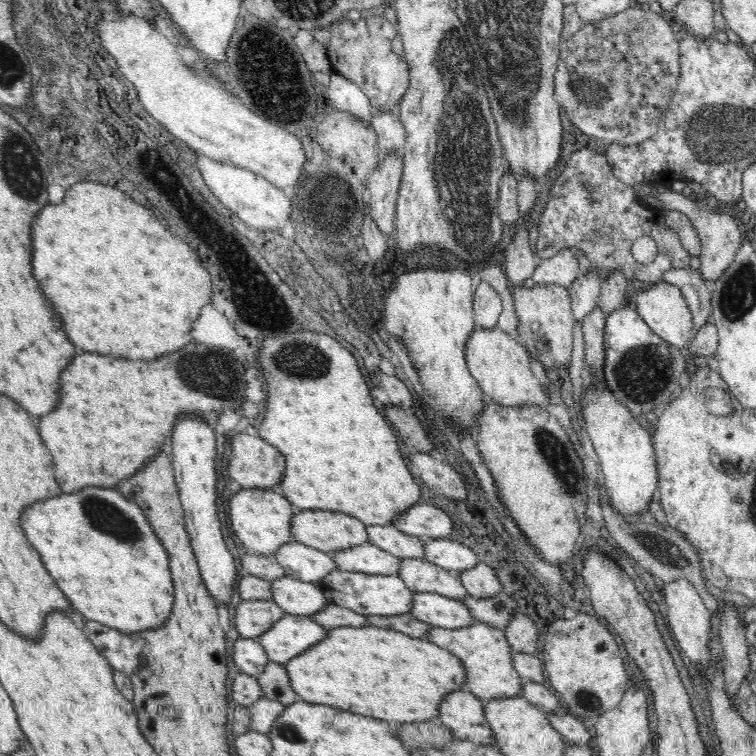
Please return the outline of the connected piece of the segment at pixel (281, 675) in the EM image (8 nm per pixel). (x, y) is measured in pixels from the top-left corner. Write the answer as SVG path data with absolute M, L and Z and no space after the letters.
M269 661L264 670L256 676L263 696L270 700L277 700L284 705L298 702L300 698L290 686L285 665Z

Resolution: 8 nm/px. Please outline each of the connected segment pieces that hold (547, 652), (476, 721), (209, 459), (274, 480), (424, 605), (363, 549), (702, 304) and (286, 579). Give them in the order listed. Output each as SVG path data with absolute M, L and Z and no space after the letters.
M580 613L574 620L561 618L554 621L544 636L543 658L549 687L565 702L567 712L583 719L585 725L593 725L600 714L618 706L629 688L626 684L628 674L624 668L624 659L620 655L614 633L601 625L594 615Z
M463 689L451 692L442 699L438 719L451 729L456 739L466 739L472 743L492 745L495 748L495 740L483 711L483 703L484 701L471 691Z
M180 415L175 422L175 427L171 432L172 458L175 476L175 483L179 492L179 497L184 511L184 522L186 531L190 535L192 551L196 553L198 569L204 579L204 585L208 587L210 595L216 599L217 608L221 605L229 607L232 590L234 590L233 580L236 578L236 564L234 564L233 554L227 547L227 542L222 537L220 529L220 518L216 508L216 437L214 437L214 427L212 422L204 421L196 415Z
M242 431L232 437L228 472L240 486L277 490L285 468L284 456L261 437Z
M433 592L413 593L410 613L432 627L457 629L475 622L466 604Z
M369 541L359 547L332 551L329 553L338 569L346 572L358 572L369 575L398 575L397 556L374 546Z
M691 267L668 270L664 280L680 288L692 313L694 330L700 331L712 315L711 285L705 282L699 269Z
M286 574L271 580L271 598L291 615L311 617L329 605L322 589L314 583L302 582Z

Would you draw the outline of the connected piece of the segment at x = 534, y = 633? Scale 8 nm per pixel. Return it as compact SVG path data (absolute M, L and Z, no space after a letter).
M520 610L514 614L510 624L503 628L512 650L521 653L536 654L538 648L538 630L534 622Z

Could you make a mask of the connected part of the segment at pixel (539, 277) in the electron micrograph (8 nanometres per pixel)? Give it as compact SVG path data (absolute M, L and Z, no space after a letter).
M566 249L540 260L532 278L538 284L559 284L568 288L579 275L578 259L573 250Z

